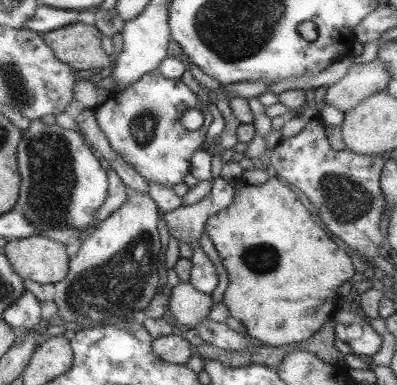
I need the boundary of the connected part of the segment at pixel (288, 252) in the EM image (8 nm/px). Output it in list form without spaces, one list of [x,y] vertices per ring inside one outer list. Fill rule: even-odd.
[[[270,178],[258,186],[243,180],[235,183],[231,204],[208,217],[204,227],[228,272],[229,283],[222,303],[242,329],[247,329],[252,338],[267,345],[285,346],[307,340],[332,320],[341,302],[337,290],[345,281],[351,281],[355,272],[353,263],[315,223],[294,188],[285,185],[280,178]]]

